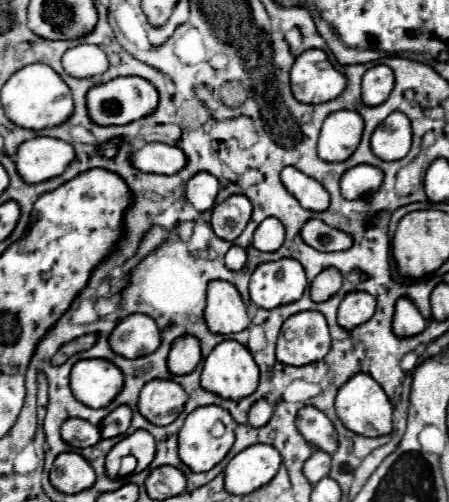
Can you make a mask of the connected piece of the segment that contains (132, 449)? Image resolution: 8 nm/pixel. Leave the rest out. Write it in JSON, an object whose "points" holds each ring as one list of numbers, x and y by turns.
{"points":[[136,430,134,434,122,438,106,456,106,474,108,478,116,480,118,478,118,468,120,468,120,458,132,454,138,460,136,472,144,472,150,462,154,460,154,452,156,452,156,444,154,438,146,432,146,430]]}

